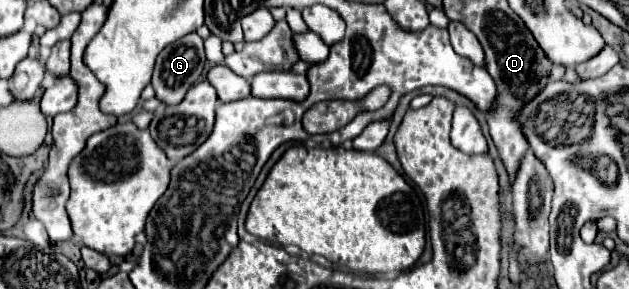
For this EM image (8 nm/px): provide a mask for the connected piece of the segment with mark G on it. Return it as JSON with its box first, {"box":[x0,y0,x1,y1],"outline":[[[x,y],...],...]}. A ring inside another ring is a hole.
{"box":[151,32,205,104],"outline":[[[191,32],[183,38],[179,38],[177,42],[165,46],[159,52],[155,70],[153,70],[151,84],[155,88],[155,96],[165,104],[179,104],[183,100],[183,96],[187,94],[187,90],[201,78],[203,66],[205,66],[205,48],[203,48],[203,40],[197,32]]]}

